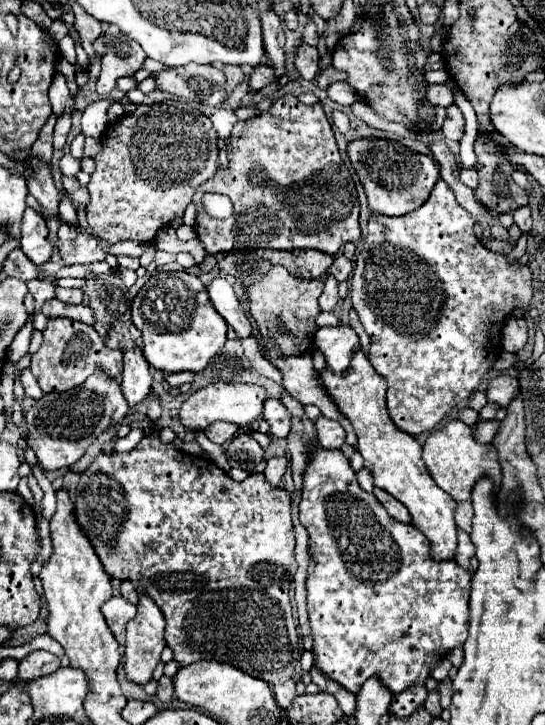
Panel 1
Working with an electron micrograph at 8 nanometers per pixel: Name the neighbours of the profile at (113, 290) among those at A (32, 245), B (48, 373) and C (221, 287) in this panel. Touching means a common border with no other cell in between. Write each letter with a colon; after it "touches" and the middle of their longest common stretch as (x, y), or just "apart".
A: apart
B: touches (103, 342)
C: apart

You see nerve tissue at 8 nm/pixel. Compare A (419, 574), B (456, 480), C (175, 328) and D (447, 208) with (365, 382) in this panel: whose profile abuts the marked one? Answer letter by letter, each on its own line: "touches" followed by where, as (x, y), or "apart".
A: touches (429, 544)
B: touches (440, 486)
C: apart
D: touches (385, 399)

